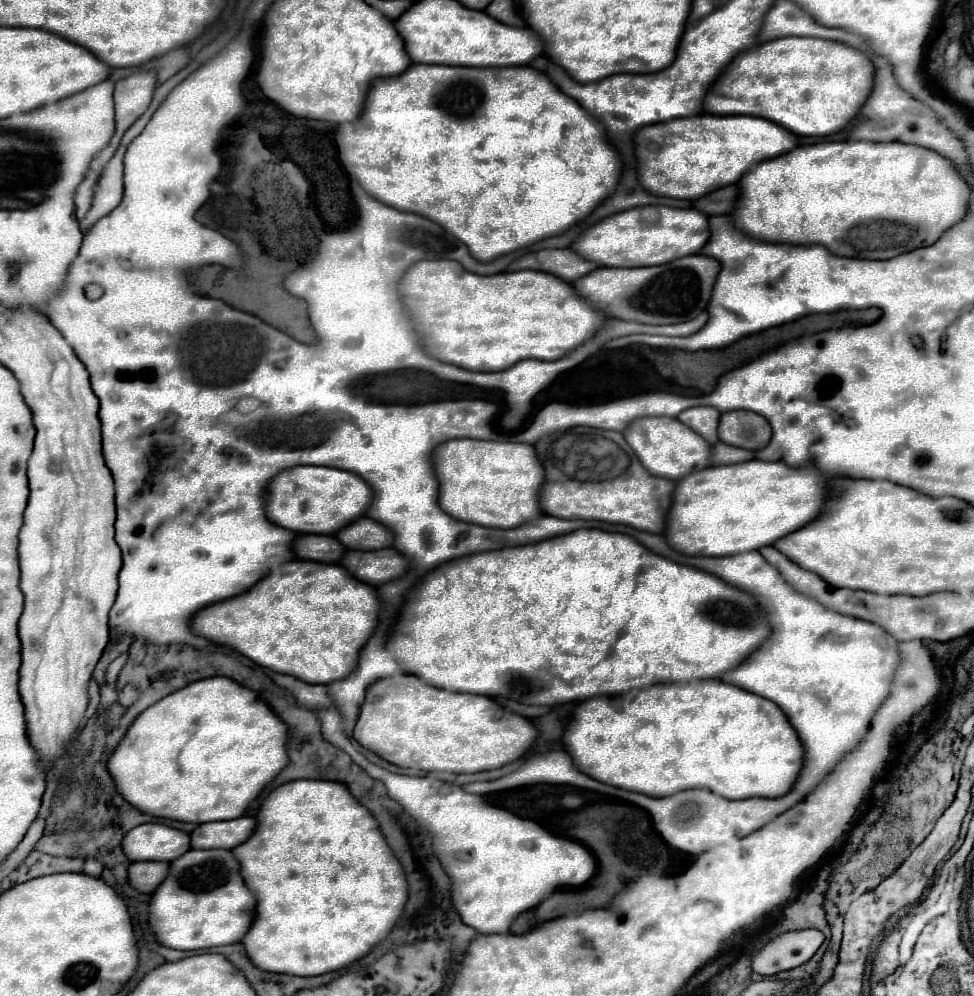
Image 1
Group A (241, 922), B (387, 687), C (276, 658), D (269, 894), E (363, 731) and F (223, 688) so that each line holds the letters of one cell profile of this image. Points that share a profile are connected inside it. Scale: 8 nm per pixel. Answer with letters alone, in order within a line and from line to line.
A
B E
C
D
F

